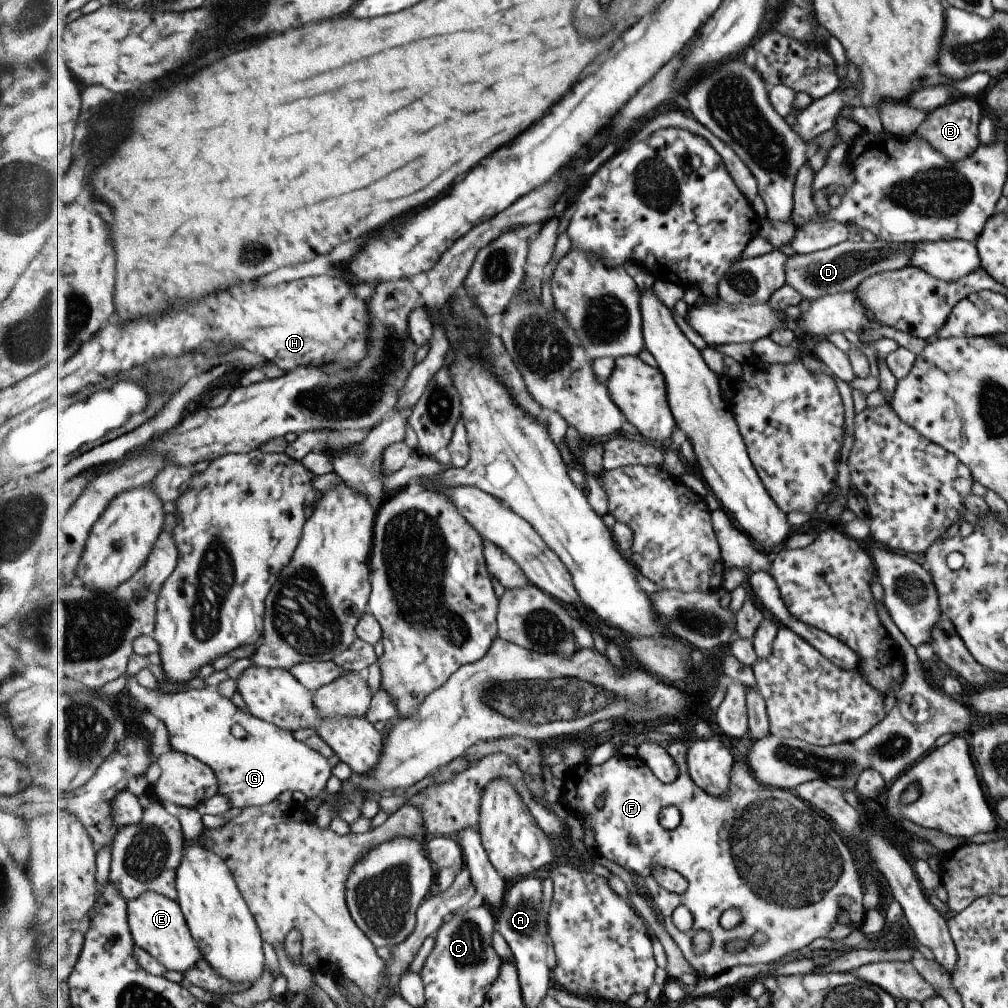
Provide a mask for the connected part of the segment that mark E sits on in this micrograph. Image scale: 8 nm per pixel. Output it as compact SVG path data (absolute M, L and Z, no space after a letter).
M143 892L128 902L128 923L136 946L147 950L168 970L185 974L203 958L198 941L190 931L182 905L160 892Z

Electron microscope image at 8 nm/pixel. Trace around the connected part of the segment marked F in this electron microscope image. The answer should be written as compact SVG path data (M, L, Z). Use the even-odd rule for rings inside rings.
M682 738L675 740L670 745L667 745L669 754L677 761L680 768L680 775L678 776L678 779L672 783L664 783L658 776L655 776L655 773L651 770L650 765L638 756L635 758L628 757L627 755L620 756L620 758L611 757L609 760L606 760L599 765L586 763L570 767L563 777L563 787L561 789L559 801L564 805L564 808L567 809L570 814L575 814L575 816L590 825L596 838L595 850L598 855L613 861L624 869L627 869L627 871L629 873L633 873L634 876L638 875L644 879L649 892L652 894L655 904L657 904L662 916L664 917L665 929L671 936L672 940L677 944L678 948L682 951L684 958L687 962L689 962L690 966L693 967L695 972L697 972L697 976L707 978L711 978L711 976L719 976L719 974L723 974L725 970L729 970L729 968L733 968L733 966L737 966L737 964L749 964L750 966L755 966L756 964L771 964L771 962L780 961L780 958L787 956L787 954L799 952L800 948L803 948L803 946L809 946L815 938L827 938L827 940L839 942L839 940L843 940L847 934L851 934L851 928L859 926L859 922L861 922L865 916L863 906L861 906L861 896L863 896L863 892L861 892L861 882L859 882L859 876L857 876L857 872L855 872L855 868L853 868L851 854L849 854L849 850L845 848L845 844L841 842L841 838L833 832L833 828L829 826L829 822L827 822L823 816L819 816L819 814L813 810L813 807L809 806L809 803L805 799L798 797L793 791L778 789L760 783L752 773L751 767L744 759L735 761L734 775L732 776L732 783L730 789L728 790L728 794L724 797L711 796L710 793L705 792L705 790L703 790L690 775L686 760L687 751L689 749L690 748L686 740ZM601 795L606 796L606 805L603 808L599 808L597 806L597 801ZM673 805L680 811L681 821L675 829L667 830L661 826L661 822L659 822L659 814L661 814L661 810L663 810L663 808ZM654 864L657 867L677 871L679 874L685 876L685 878L688 878L690 884L688 889L684 893L679 894L663 888L663 886L661 886L659 881L655 878L654 870L656 868L654 867ZM841 894L847 894L847 896L851 898L851 904L849 904L849 908L847 908L847 914L850 919L850 923L848 924L837 924L837 914L839 914L839 910L841 910L841 908L837 906L837 898L839 898ZM681 905L687 906L694 916L695 924L693 925L693 928L687 932L681 932L681 930L675 926L673 920L673 913ZM732 908L739 908L739 910L742 910L744 919L737 928L727 930L726 928L723 928L723 925L720 923L720 918L726 910ZM699 930L708 930L714 938L711 950L700 955L698 955L694 949L694 936L697 932L699 932ZM755 932L762 932L768 936L768 940L761 947L756 948L755 946L747 944L742 951L729 952L729 950L727 950L727 944L729 944L729 942L733 942L733 940L745 940L745 942L748 943L749 940L753 938L753 934L755 934Z

